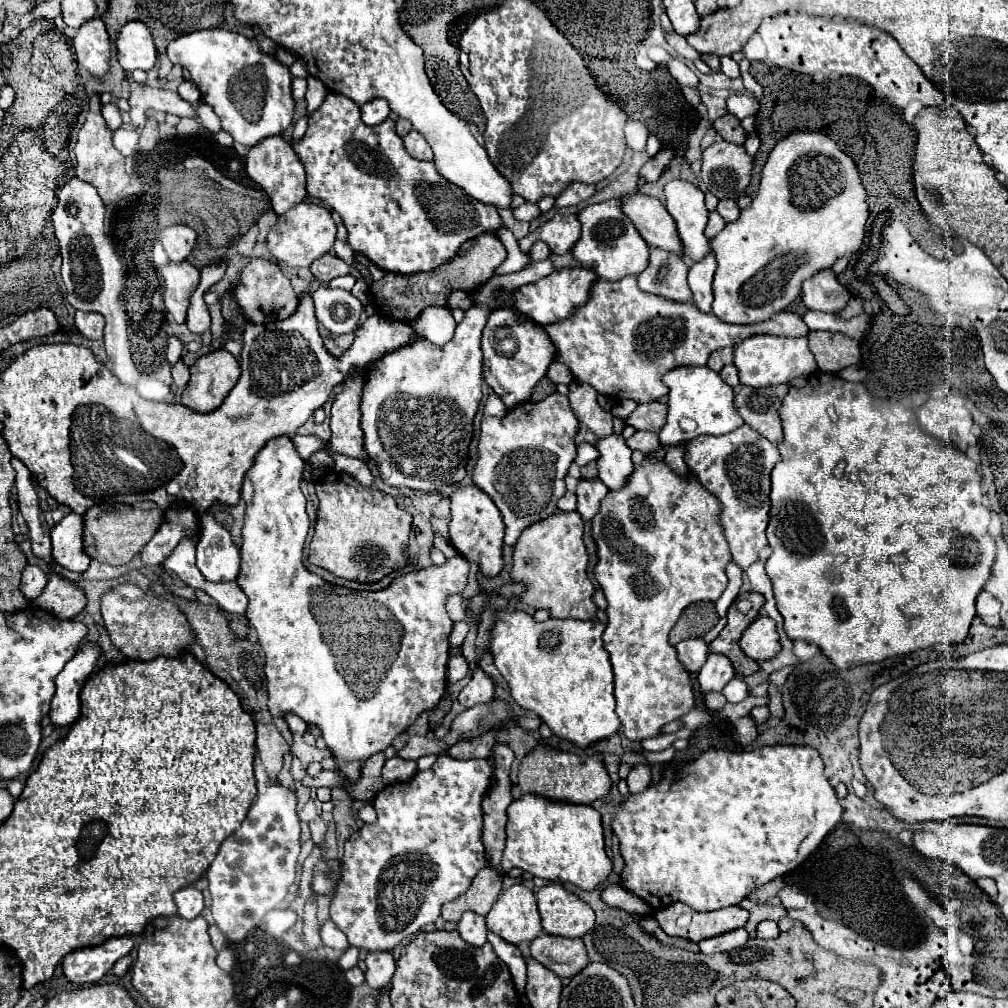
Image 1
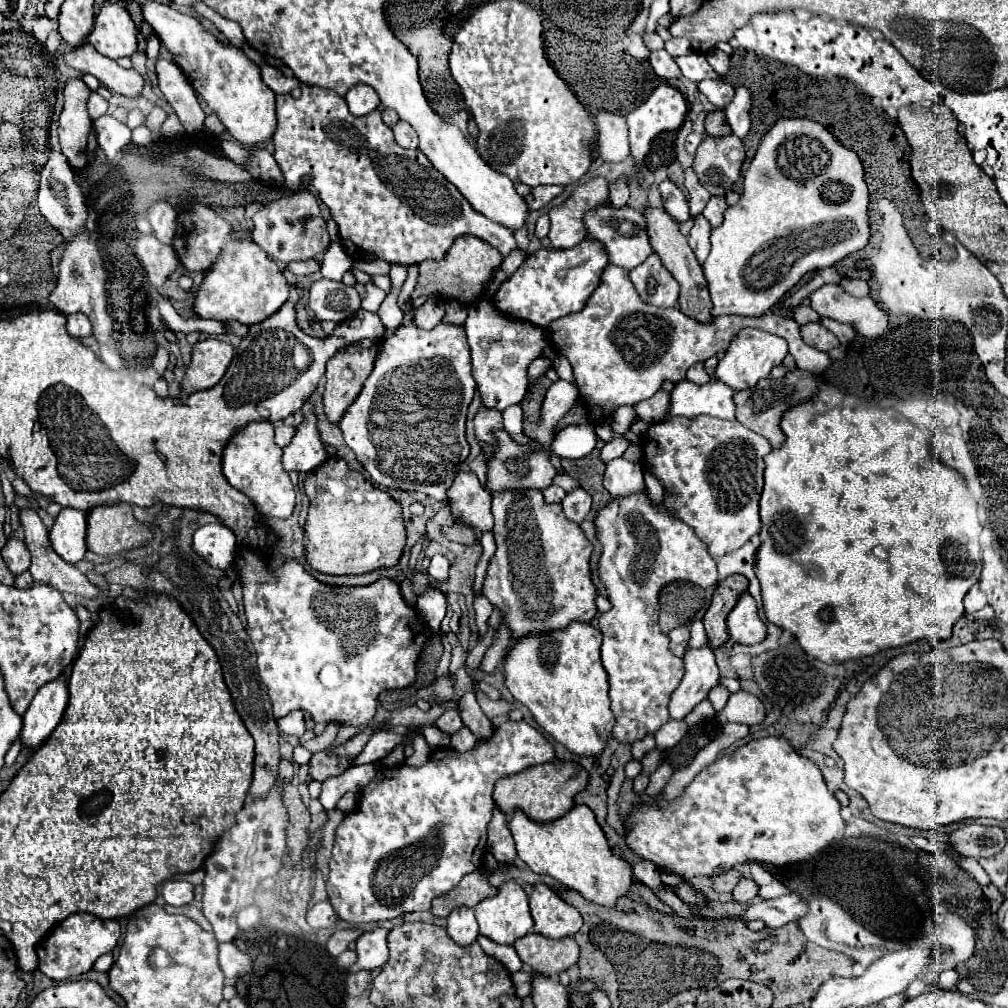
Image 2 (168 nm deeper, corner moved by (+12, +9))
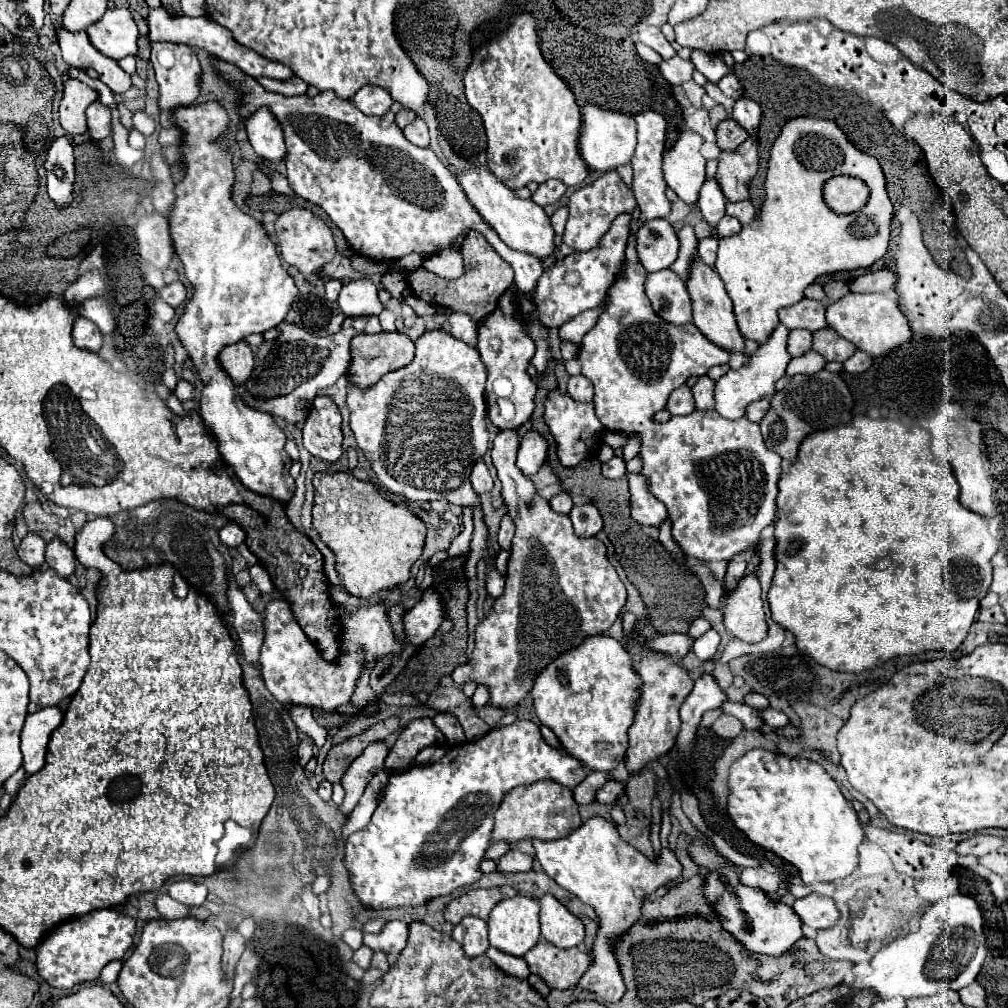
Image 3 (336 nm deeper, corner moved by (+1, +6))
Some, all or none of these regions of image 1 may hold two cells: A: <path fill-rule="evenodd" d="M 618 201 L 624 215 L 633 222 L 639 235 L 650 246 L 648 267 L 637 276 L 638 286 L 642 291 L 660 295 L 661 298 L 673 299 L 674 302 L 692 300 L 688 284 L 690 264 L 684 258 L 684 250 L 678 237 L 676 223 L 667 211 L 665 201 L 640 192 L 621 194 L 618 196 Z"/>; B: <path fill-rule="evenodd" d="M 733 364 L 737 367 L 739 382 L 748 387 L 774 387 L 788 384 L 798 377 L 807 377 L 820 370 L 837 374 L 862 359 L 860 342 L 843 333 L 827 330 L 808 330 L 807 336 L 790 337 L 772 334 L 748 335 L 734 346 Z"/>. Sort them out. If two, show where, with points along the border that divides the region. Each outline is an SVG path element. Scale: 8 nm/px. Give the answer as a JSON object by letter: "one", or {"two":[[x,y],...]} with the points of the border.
{"A":{"two":[[650,246],[659,246],[662,249],[683,256]]},"B":{"two":[[807,336],[807,345],[818,369]]}}

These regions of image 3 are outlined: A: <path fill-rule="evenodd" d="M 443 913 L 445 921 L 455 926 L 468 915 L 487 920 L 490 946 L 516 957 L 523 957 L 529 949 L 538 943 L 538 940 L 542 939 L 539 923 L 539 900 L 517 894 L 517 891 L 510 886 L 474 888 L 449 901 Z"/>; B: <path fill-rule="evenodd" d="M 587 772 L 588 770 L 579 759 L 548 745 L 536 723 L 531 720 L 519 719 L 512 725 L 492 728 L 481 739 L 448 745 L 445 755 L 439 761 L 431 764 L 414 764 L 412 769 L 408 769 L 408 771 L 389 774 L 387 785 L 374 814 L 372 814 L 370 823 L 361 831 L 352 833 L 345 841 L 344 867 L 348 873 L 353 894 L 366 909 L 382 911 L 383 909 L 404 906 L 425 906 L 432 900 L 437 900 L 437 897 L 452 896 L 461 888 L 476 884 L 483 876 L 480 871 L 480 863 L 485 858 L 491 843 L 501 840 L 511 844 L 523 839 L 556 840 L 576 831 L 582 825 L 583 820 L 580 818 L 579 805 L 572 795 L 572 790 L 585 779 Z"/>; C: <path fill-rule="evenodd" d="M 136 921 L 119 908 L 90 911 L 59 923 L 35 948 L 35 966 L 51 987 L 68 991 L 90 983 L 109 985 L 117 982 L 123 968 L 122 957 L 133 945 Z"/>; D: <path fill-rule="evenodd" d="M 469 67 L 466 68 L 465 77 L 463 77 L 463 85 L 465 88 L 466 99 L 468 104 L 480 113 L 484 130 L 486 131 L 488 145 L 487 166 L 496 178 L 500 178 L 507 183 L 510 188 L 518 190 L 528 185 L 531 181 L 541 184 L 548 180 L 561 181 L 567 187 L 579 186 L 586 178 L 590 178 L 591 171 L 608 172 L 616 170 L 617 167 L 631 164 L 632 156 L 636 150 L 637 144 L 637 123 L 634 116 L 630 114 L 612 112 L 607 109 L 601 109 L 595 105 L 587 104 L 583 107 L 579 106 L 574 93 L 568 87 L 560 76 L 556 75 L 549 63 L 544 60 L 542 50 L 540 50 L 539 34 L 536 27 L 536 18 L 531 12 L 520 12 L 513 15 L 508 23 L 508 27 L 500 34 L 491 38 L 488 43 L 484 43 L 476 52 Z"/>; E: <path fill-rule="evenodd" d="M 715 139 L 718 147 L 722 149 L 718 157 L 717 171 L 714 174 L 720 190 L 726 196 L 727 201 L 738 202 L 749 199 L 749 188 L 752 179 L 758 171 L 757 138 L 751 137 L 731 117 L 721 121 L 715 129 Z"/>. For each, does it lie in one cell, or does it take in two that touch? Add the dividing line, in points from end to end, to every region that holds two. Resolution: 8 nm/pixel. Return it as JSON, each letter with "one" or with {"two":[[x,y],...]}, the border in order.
{"A":{"two":[[517,894],[500,900],[489,911],[487,920]]},"B":{"two":[[571,790],[550,778],[514,786],[502,797],[495,810],[490,840],[492,842]]},"C":{"two":[[121,960],[111,960],[100,971],[98,981]]},"D":{"two":[[582,107],[580,109],[581,126],[578,139],[579,155],[591,170]]},"E":{"two":[[749,136],[734,149],[722,150]]}}

